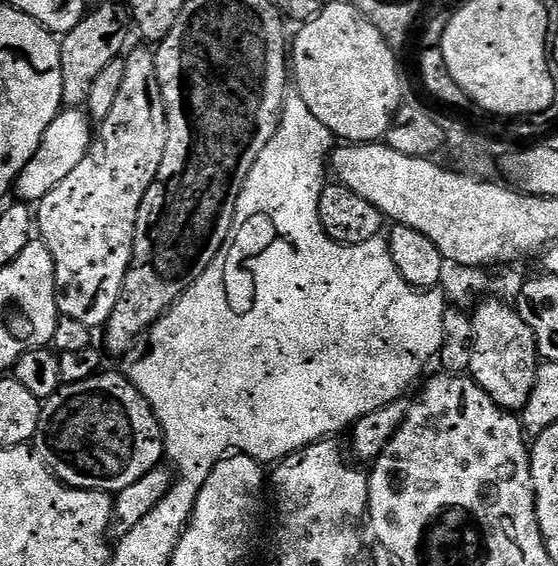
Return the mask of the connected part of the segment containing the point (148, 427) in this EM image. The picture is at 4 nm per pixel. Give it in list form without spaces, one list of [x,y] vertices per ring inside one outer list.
[[[99,374],[84,382],[63,384],[56,394],[49,396],[43,403],[32,447],[54,477],[69,488],[89,488],[91,492],[117,494],[148,474],[148,470],[163,463],[165,440],[159,420],[140,390],[136,390],[125,375],[106,375]]]

